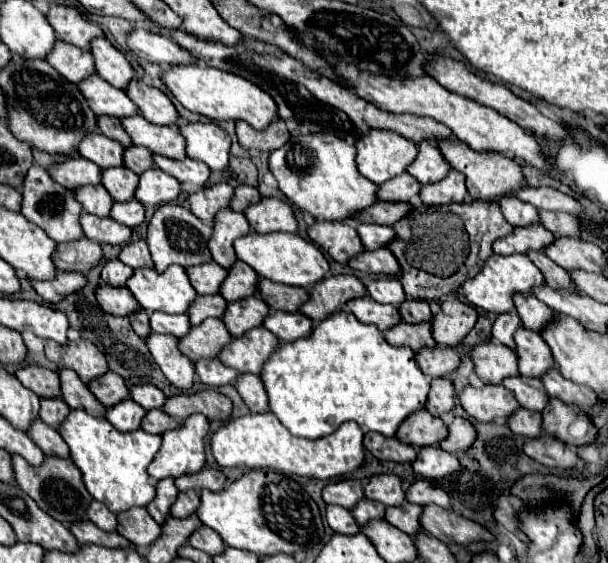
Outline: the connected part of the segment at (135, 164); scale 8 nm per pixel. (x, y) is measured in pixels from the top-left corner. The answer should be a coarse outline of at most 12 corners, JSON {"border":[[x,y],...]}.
{"border":[[140,146],[124,150],[124,166],[136,174],[156,168],[154,154]]}

